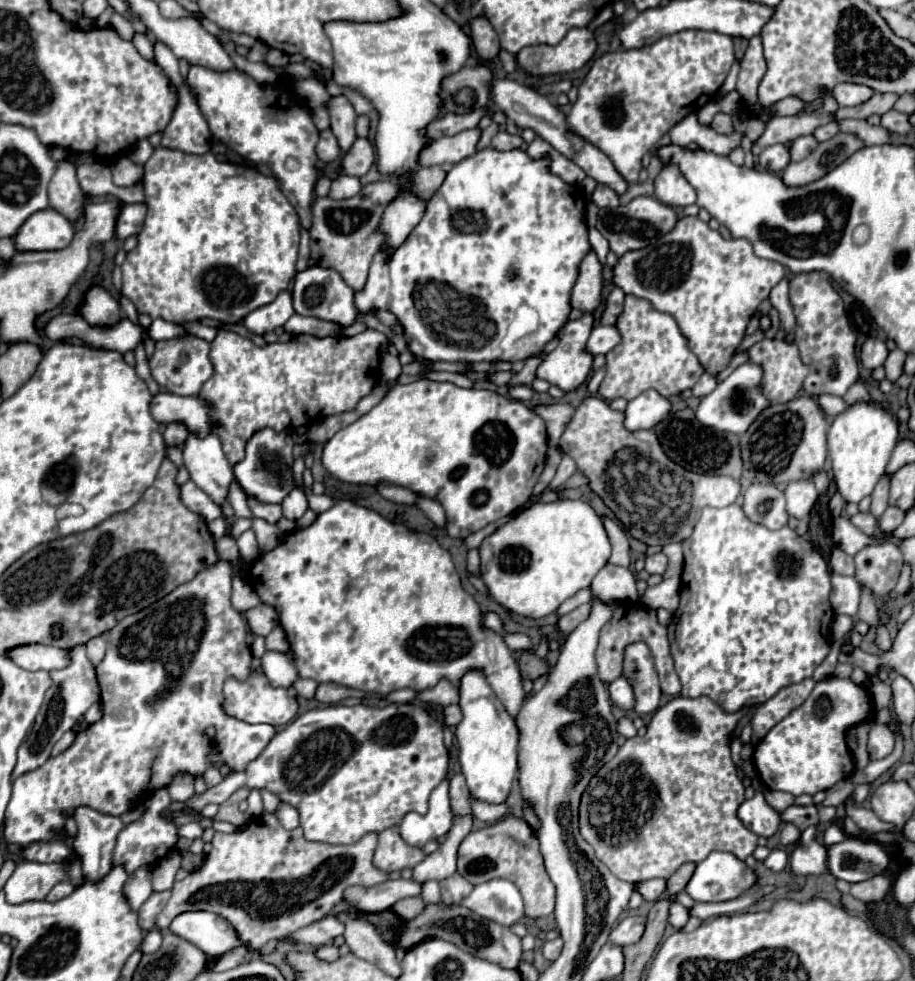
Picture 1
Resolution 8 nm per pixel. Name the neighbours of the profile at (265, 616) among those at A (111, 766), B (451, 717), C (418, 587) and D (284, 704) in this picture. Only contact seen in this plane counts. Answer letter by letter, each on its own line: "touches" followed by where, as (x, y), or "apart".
A: touches (246, 622)
B: apart
C: touches (275, 608)
D: apart

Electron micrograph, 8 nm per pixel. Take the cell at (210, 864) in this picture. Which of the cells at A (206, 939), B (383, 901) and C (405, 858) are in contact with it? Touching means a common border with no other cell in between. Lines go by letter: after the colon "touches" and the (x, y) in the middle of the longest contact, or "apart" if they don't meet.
A: touches (211, 912)
B: touches (362, 886)
C: touches (373, 857)

